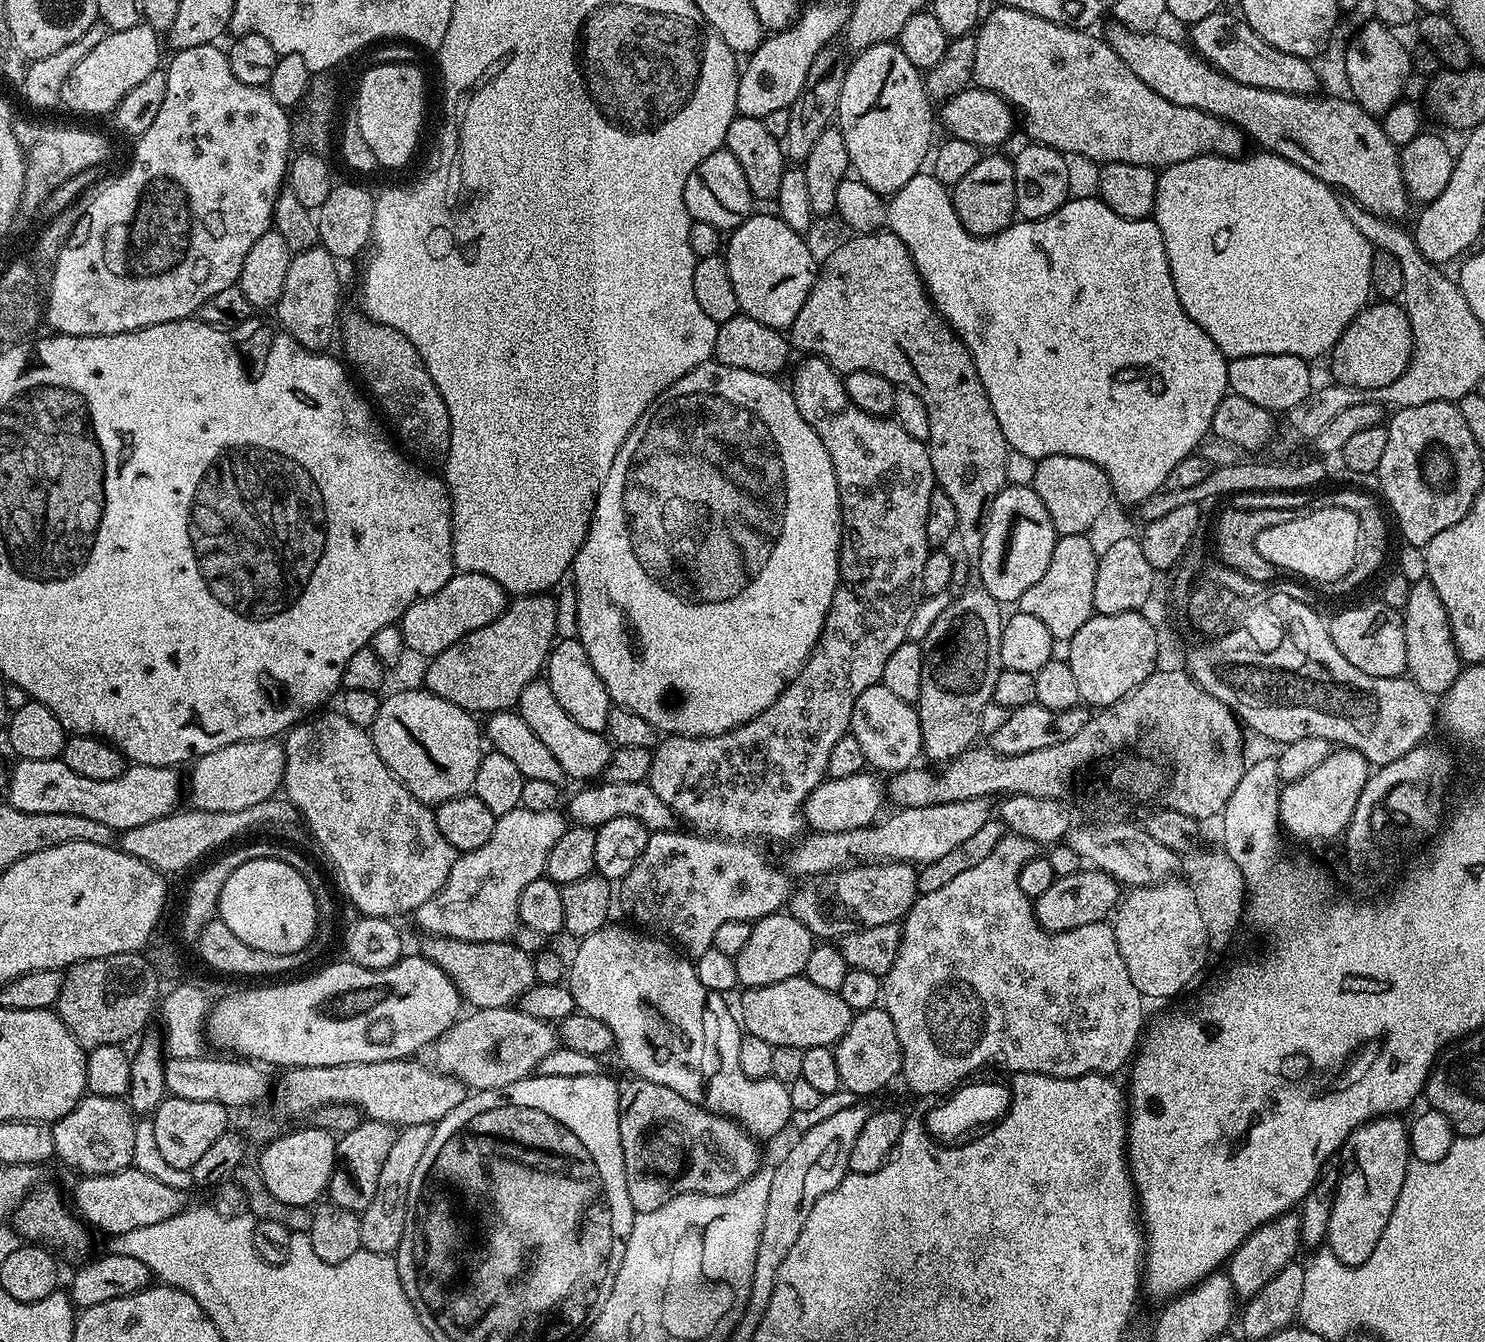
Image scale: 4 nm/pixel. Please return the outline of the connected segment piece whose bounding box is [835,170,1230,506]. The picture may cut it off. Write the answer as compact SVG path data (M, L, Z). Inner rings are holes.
M921 170L917 176L910 178L910 182L906 182L906 186L902 186L898 191L891 193L887 197L888 205L884 205L885 197L881 193L875 192L873 188L867 188L858 178L845 178L838 186L838 194L836 195L836 211L837 217L841 216L848 224L872 224L873 229L887 229L892 232L906 246L906 250L910 250L910 258L915 262L918 274L924 279L924 286L928 290L928 295L932 297L933 303L936 305L937 312L947 320L952 331L962 343L972 353L974 358L974 366L978 366L978 378L982 378L982 386L986 386L988 397L990 398L990 406L994 406L994 418L998 418L998 426L1002 426L1002 434L1006 438L1009 449L1022 454L1030 454L1030 458L1036 461L1041 460L1044 456L1073 456L1074 458L1086 458L1090 462L1094 462L1094 466L1098 466L1108 475L1108 481L1112 483L1112 494L1117 501L1124 506L1140 506L1157 492L1158 486L1163 485L1164 478L1170 474L1170 470L1174 466L1178 466L1178 462L1182 462L1182 458L1193 455L1209 439L1212 430L1212 419L1214 418L1214 410L1218 410L1218 402L1222 402L1222 398L1229 395L1228 386L1228 357L1222 354L1222 350L1218 350L1218 346L1214 346L1214 338L1210 338L1210 334L1206 334L1206 330L1202 330L1202 326L1198 326L1198 322L1194 322L1194 318L1190 318L1190 314L1186 314L1186 310L1182 310L1182 302L1178 302L1178 294L1174 290L1174 278L1170 274L1170 262L1166 254L1166 246L1162 242L1162 230L1158 230L1155 219L1131 220L1130 218L1122 218L1118 214L1114 214L1114 210L1110 210L1110 206L1103 200L1092 196L1080 196L1070 198L1058 210L1054 210L1054 214L1050 214L1041 220L1021 219L1014 222L1006 230L1002 230L993 236L975 236L966 230L966 226L962 226L962 222L958 218L958 214L952 205L951 191L941 182L938 177L933 176L931 171Z

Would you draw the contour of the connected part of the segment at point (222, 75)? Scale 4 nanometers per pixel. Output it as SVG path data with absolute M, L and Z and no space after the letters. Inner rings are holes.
M216 44L190 46L190 50L179 50L173 56L176 57L166 64L168 77L162 110L158 110L150 130L146 130L146 134L142 134L135 141L136 153L133 154L128 169L117 180L109 179L103 185L101 193L90 203L90 208L60 248L46 299L46 324L52 327L49 329L53 333L61 336L109 336L133 332L146 326L158 326L171 320L195 317L202 305L214 298L214 294L233 287L239 281L242 262L246 262L250 246L254 246L254 242L258 242L258 238L262 238L262 234L266 234L273 227L272 211L276 196L285 187L290 153L294 148L289 109L274 102L267 87L238 82L238 78L234 78L234 70L230 70L228 53L223 47L220 49Z

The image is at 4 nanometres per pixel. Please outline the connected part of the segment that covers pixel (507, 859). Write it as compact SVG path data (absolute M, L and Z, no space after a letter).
M519 807L496 817L494 834L478 850L457 855L446 886L416 909L414 919L433 937L470 943L507 941L515 937L520 919L518 902L530 882L545 875L554 842L569 828L563 811L526 810Z

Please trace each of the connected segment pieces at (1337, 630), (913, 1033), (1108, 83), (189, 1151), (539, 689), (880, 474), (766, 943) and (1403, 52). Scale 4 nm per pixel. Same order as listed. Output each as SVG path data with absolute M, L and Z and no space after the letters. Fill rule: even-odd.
M1382 602L1376 604L1360 604L1357 608L1348 608L1337 614L1333 620L1327 621L1328 633L1338 646L1338 650L1350 662L1350 666L1358 666L1362 674L1390 678L1404 676L1408 663L1406 662L1406 642L1404 641L1404 626L1399 611Z
M1005 834L998 846L990 850L990 855L978 862L978 866L958 874L958 878L952 879L947 886L917 895L911 910L904 917L894 966L890 966L888 975L882 980L882 1006L894 1022L894 1030L898 1030L898 1042L902 1046L904 1059L902 1080L908 1083L910 1091L917 1092L920 1096L932 1096L935 1092L947 1093L953 1086L967 1081L973 1075L971 1072L976 1072L987 1064L1009 1068L1009 1073L1012 1074L1037 1072L1058 1078L1078 1078L1093 1074L1116 1074L1124 1063L1125 1067L1133 1059L1146 1028L1146 998L1136 989L1134 981L1130 979L1130 970L1126 970L1126 962L1122 962L1122 954L1116 945L1116 929L1108 922L1078 926L1065 932L1049 932L1048 929L1041 928L1040 921L1036 919L1033 901L1022 894L1018 886L1018 874L1022 874L1022 866L1026 866L1026 862L1037 855L1038 846L1033 840Z
M997 6L989 16L987 13L983 17L982 23L975 33L976 61L974 62L974 74L972 75L975 87L990 90L1012 105L1013 109L1018 113L1019 119L1020 116L1024 119L1024 132L1028 135L1027 139L1029 141L1045 144L1072 158L1085 156L1086 159L1093 160L1096 166L1126 162L1127 164L1137 164L1138 166L1163 170L1170 167L1171 164L1186 162L1190 158L1198 158L1209 154L1236 158L1245 151L1243 148L1244 144L1246 145L1246 137L1235 125L1228 123L1227 120L1220 120L1217 116L1206 114L1197 108L1178 106L1174 102L1166 102L1166 98L1162 98L1162 94L1154 94L1154 90L1150 90L1150 86L1146 86L1146 82L1142 82L1142 78L1138 78L1138 74L1134 74L1134 70L1130 70L1130 66L1126 66L1126 62L1122 62L1122 58L1118 58L1116 51L1108 45L1107 39L1100 37L1099 40L1098 37L1091 36L1092 34L1088 30L1066 28L1064 25L1055 24L1046 18L1038 18L1026 10Z
M165 1095L164 1101L151 1113L150 1119L154 1126L154 1139L158 1142L158 1150L170 1166L190 1170L203 1152L214 1146L217 1138L229 1131L229 1109L223 1108L218 1102L193 1102L187 1098Z
M537 678L522 690L522 698L518 705L520 717L538 734L539 740L550 749L550 754L558 758L558 766L562 766L565 777L571 780L592 782L605 775L604 767L612 764L613 745L604 732L585 730L578 726L562 706L558 706L558 698L554 698L554 690L550 690L547 679Z
M808 356L801 360L804 361L801 362L800 369L797 370L792 384L790 383L790 391L798 406L798 414L802 414L802 418L806 418L806 422L810 422L814 434L818 434L818 438L822 438L822 446L826 446L826 454L830 454L830 462L834 466L834 478L838 482L838 490L840 491L840 515L845 527L840 546L840 581L834 590L834 598L830 610L826 614L826 622L820 640L814 646L810 658L804 663L799 674L784 687L783 694L766 711L758 714L742 727L723 732L717 736L669 735L667 738L661 739L652 753L652 765L646 781L654 790L654 794L658 794L658 798L662 798L662 802L666 802L666 806L670 806L670 810L676 813L681 821L689 820L690 823L697 824L700 828L709 828L712 832L720 831L724 836L765 836L768 840L793 839L792 841L795 841L805 831L806 825L802 811L804 800L828 776L830 750L834 750L834 742L838 742L838 738L842 738L849 731L854 702L858 702L862 690L880 683L882 670L886 670L886 662L890 659L890 654L894 654L894 650L898 650L898 646L902 646L908 640L910 618L914 618L914 610L920 605L924 590L922 566L926 566L926 558L930 551L930 545L926 538L926 510L930 510L930 498L938 488L936 475L930 466L927 443L918 438L910 438L910 434L906 434L906 430L902 430L902 426L896 423L895 419L871 416L866 414L866 410L854 406L854 402L850 402L850 394L846 394L844 389L841 373L837 372L835 368L831 368L821 356Z
M781 910L763 916L753 923L750 938L746 946L734 957L738 978L744 988L770 986L774 982L786 982L786 978L794 978L803 973L806 958L810 958L810 950L814 946L814 937L798 918Z
M1377 20L1367 21L1355 32L1356 36L1346 48L1342 62L1344 76L1356 104L1375 116L1383 116L1399 103L1408 78L1412 76L1411 53L1404 48L1393 29Z

